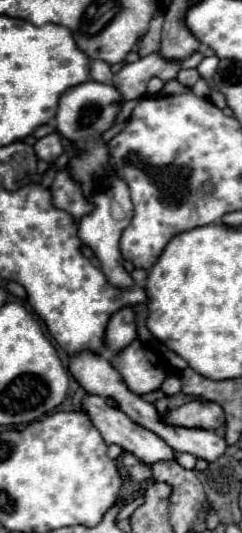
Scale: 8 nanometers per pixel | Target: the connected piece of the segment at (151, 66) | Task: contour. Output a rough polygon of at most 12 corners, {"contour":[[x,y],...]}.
{"contour":[[152,53],[124,65],[114,85],[124,101],[146,93],[152,77],[176,79],[182,61]]}

